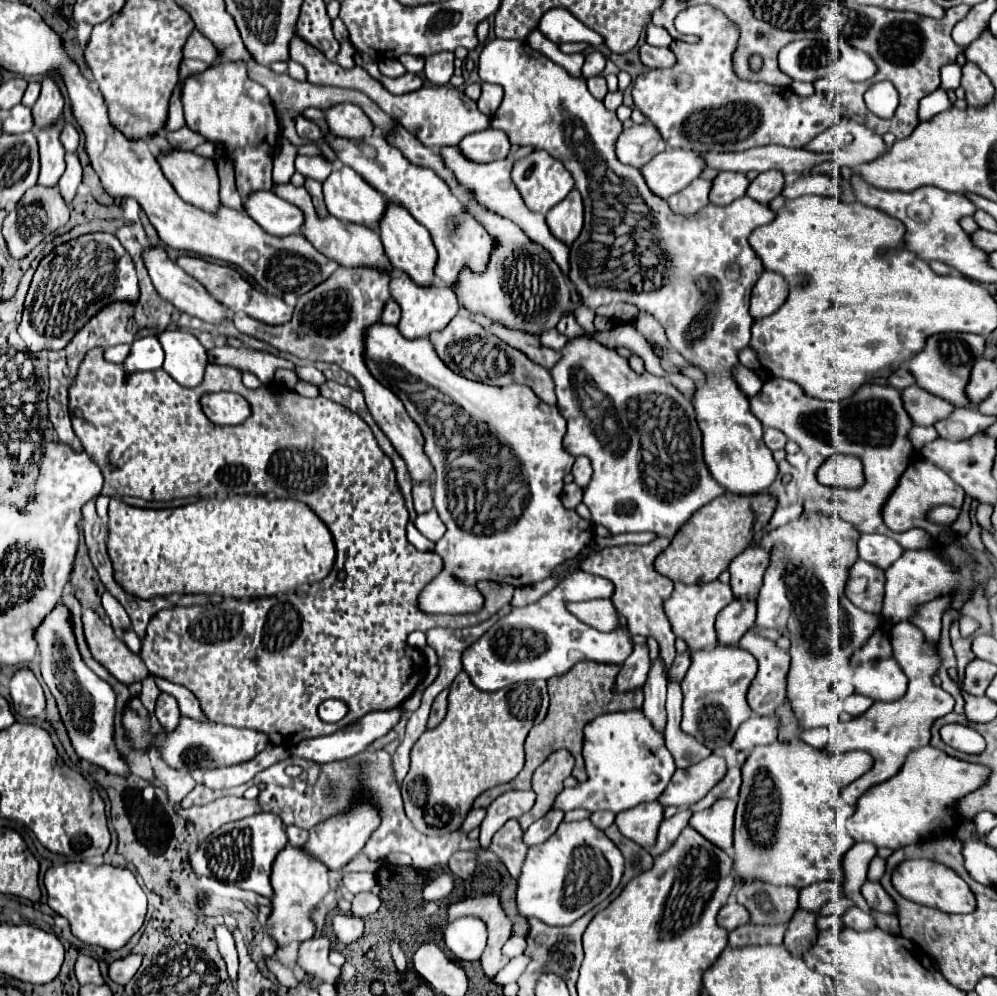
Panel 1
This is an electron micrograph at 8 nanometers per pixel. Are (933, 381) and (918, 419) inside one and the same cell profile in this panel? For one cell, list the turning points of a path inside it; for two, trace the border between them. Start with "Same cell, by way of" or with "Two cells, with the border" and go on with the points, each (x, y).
Two cells, with the border (916, 384), (925, 389), (925, 391), (946, 399), (949, 403), (955, 405), (956, 408)

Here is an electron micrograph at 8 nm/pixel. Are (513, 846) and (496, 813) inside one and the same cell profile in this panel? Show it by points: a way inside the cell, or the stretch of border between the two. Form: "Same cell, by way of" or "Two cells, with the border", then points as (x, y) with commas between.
Two cells, with the border (490, 847), (492, 844), (493, 835), (499, 829), (501, 829), (501, 827), (503, 827), (503, 825), (507, 821), (510, 821), (511, 819), (518, 820)

